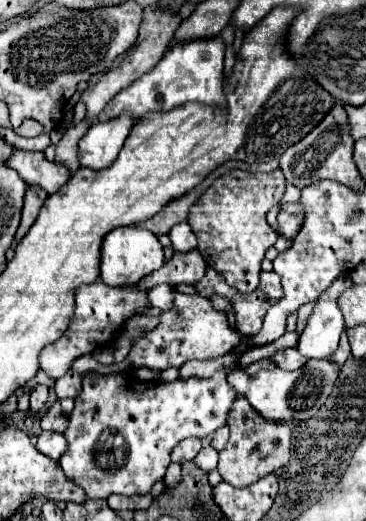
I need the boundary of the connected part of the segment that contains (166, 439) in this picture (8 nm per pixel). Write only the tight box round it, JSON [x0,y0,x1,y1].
[58,373,236,499]

